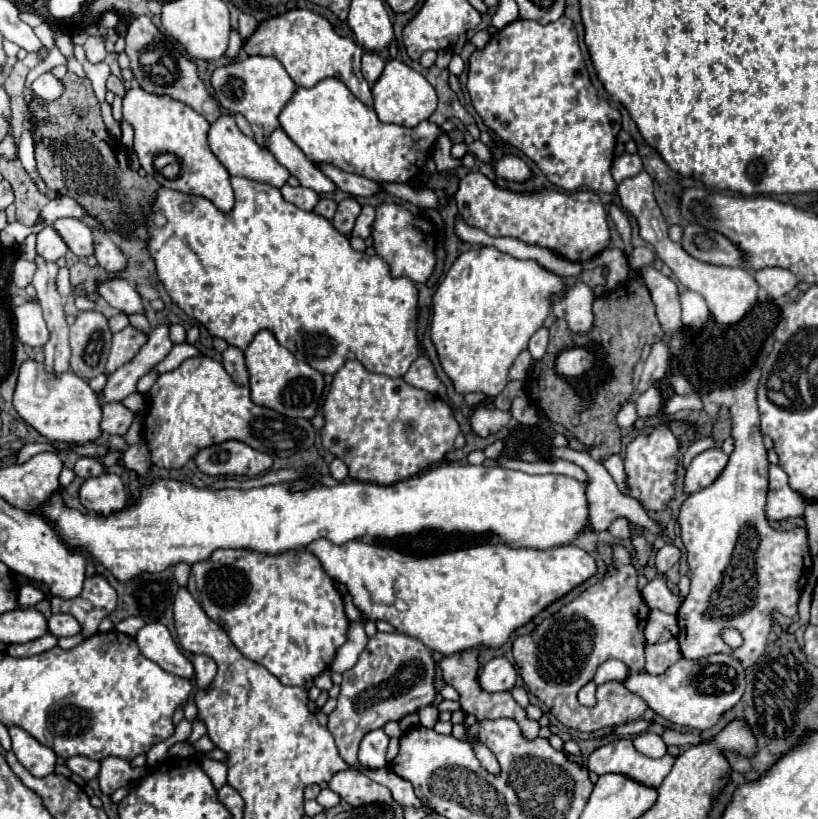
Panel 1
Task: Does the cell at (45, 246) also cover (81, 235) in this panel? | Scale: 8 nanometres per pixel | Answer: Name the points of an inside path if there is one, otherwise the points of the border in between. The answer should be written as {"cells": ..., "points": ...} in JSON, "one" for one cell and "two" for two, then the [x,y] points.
{"cells":"two","points":[[52,226],[56,230],[56,233],[60,234],[60,237],[62,237],[64,243],[66,243],[66,245],[68,246],[69,253]]}

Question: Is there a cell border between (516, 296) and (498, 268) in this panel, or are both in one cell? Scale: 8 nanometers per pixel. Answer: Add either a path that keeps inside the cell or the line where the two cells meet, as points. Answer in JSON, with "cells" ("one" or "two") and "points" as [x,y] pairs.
{"cells":"one","points":[[508,282]]}

